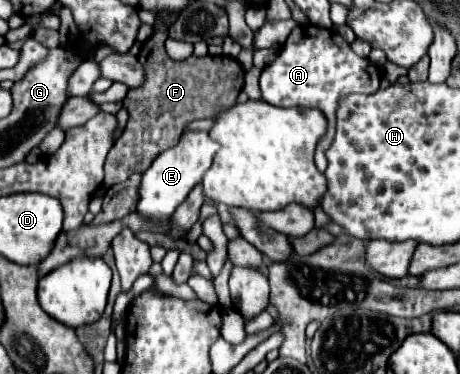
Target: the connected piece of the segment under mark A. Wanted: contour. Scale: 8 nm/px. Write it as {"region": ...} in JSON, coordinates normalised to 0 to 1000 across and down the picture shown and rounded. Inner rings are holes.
{"region":[[[678,64],[646,67],[626,96],[600,160],[570,187],[565,246],[570,267],[591,283],[670,283],[696,289],[704,299],[713,321],[713,353],[691,380],[687,396],[687,449],[704,460],[709,455],[704,401],[717,390],[726,369],[735,262],[765,246],[809,251],[813,241],[826,235],[826,209],[830,209],[826,182],[809,171],[800,155],[783,155],[778,144],[770,144],[765,123],[726,80]]]}

